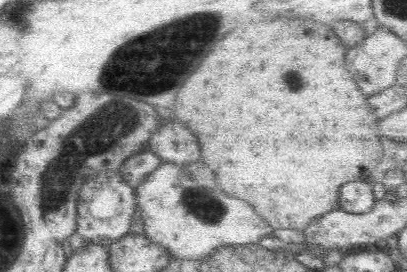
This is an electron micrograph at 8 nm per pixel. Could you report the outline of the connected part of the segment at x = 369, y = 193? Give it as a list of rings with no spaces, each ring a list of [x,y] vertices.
[[[355,180],[341,186],[338,208],[353,214],[365,214],[373,208],[381,195],[379,189],[368,180]]]

